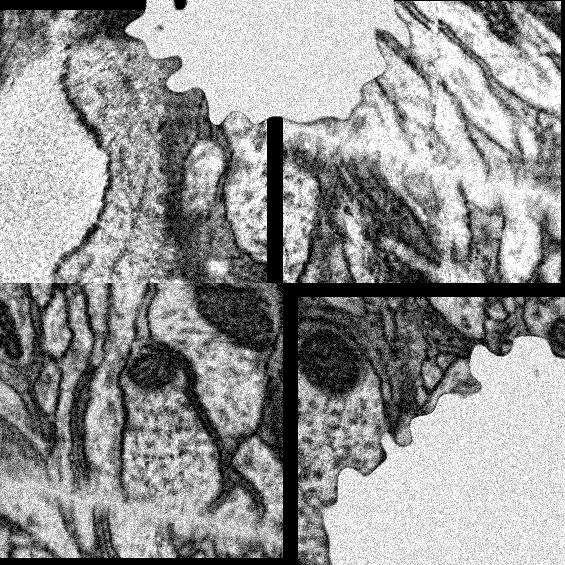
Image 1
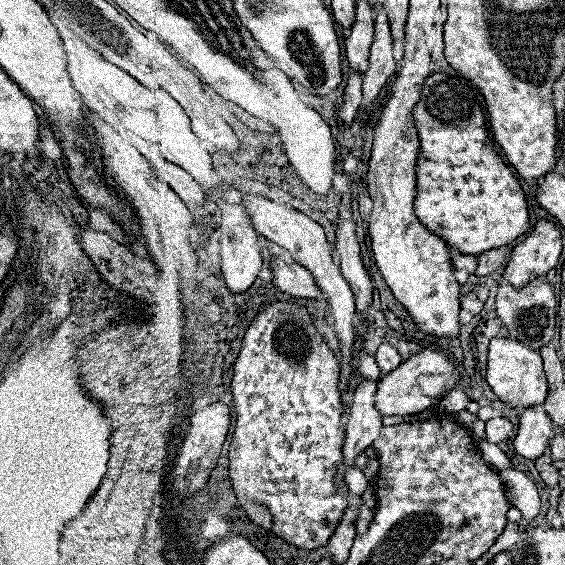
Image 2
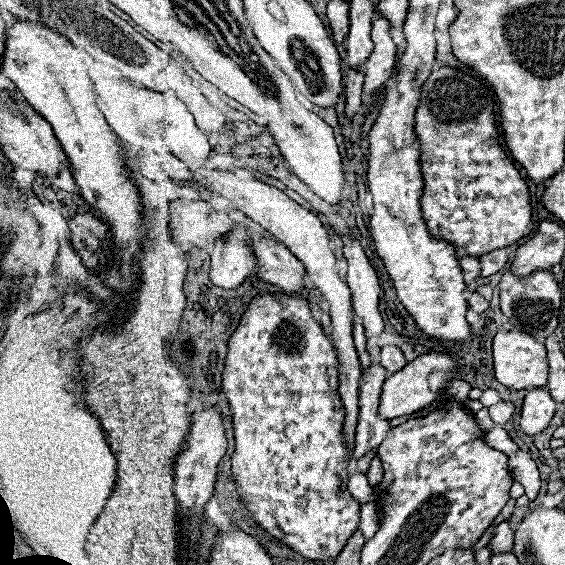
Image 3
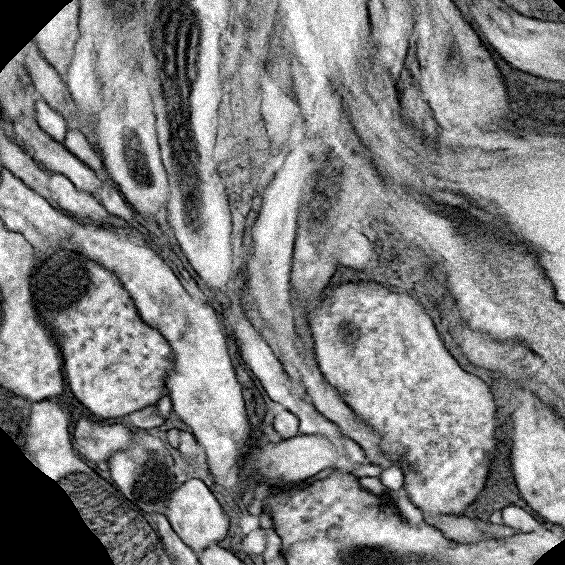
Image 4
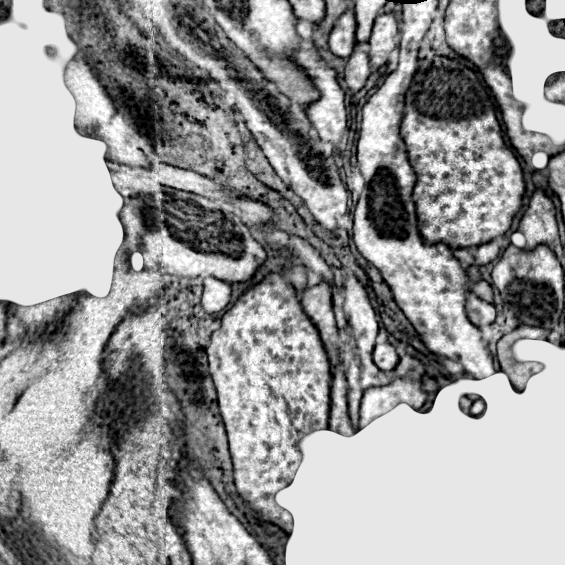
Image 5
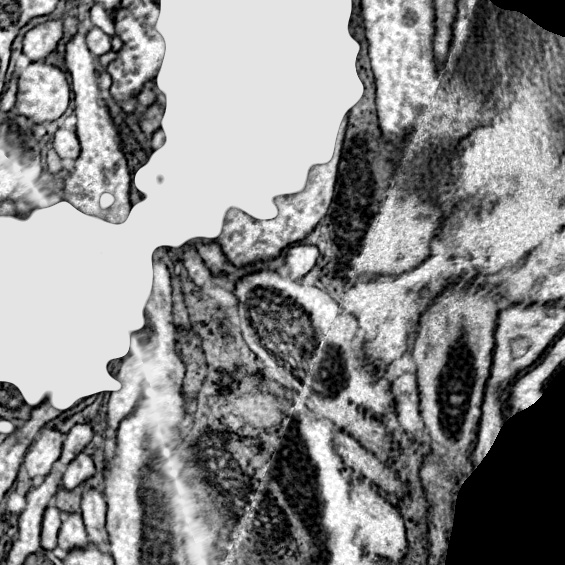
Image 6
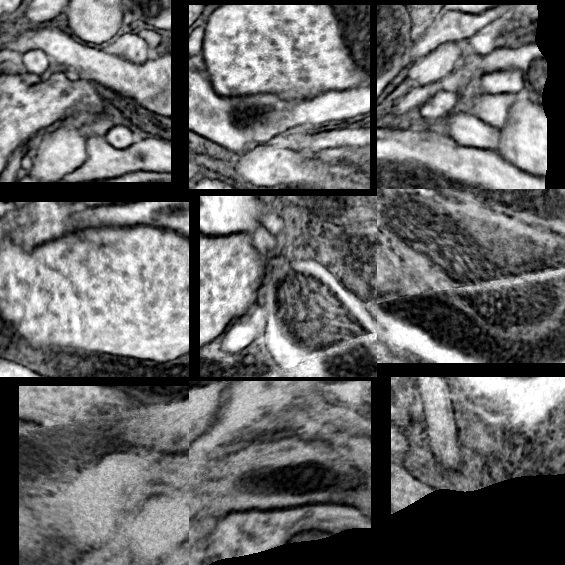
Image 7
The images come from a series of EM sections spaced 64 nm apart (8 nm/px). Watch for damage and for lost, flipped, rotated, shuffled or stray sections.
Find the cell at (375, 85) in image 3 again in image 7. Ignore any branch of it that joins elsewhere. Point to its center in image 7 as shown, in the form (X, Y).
(433, 66)

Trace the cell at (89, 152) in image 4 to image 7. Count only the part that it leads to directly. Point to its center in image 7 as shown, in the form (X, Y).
(436, 105)

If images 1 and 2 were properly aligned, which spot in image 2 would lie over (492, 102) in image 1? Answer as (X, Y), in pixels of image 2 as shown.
(217, 112)

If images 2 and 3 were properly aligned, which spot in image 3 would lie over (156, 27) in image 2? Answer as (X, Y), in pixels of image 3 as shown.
(169, 35)

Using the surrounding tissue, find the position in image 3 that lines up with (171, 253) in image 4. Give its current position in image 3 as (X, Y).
(353, 155)

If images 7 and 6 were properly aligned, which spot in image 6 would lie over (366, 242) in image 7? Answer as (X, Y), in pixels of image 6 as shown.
(218, 387)

